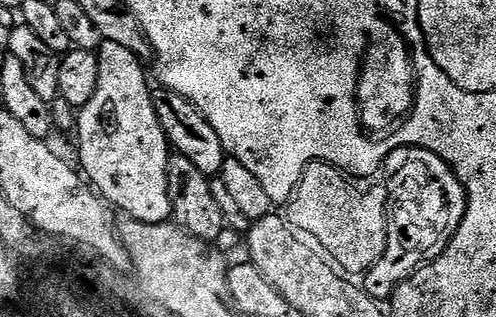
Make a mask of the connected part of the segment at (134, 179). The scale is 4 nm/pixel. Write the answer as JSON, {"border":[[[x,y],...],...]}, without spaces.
{"border":[[[102,41],[96,54],[99,59],[99,87],[95,95],[91,95],[91,103],[84,105],[75,117],[77,145],[81,148],[80,168],[89,184],[114,210],[122,209],[120,212],[124,216],[134,217],[143,223],[166,223],[173,216],[169,194],[171,146],[159,123],[159,115],[155,115],[153,89],[145,78],[146,66],[120,43]]]}

